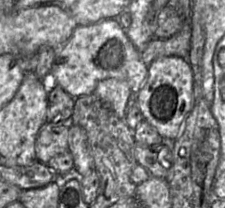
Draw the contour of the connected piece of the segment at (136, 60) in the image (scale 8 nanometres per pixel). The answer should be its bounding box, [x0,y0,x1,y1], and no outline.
[49,19,148,99]

